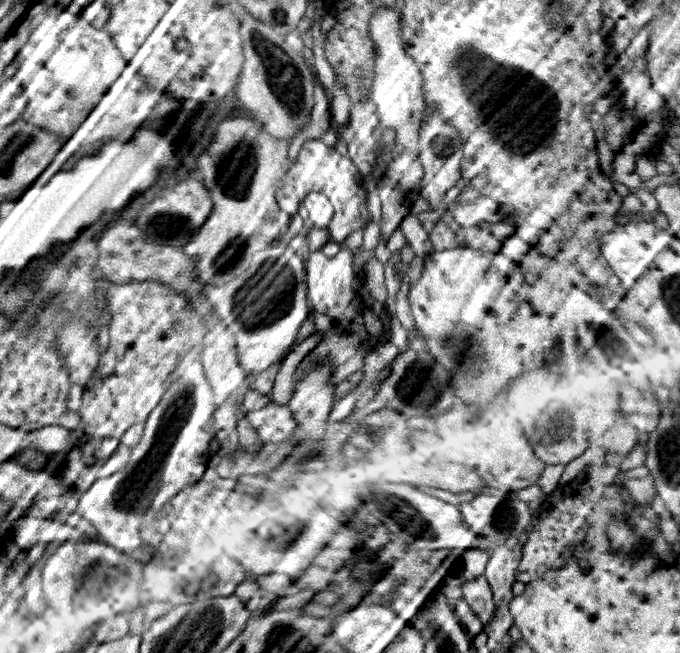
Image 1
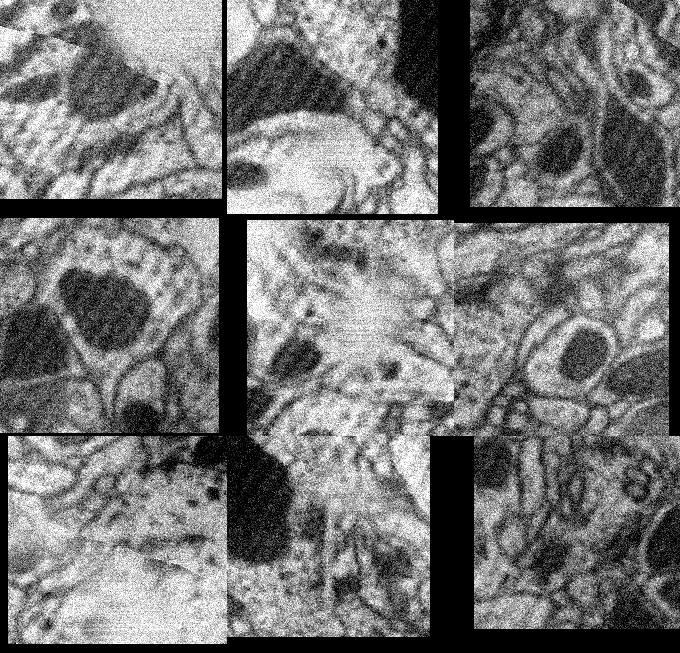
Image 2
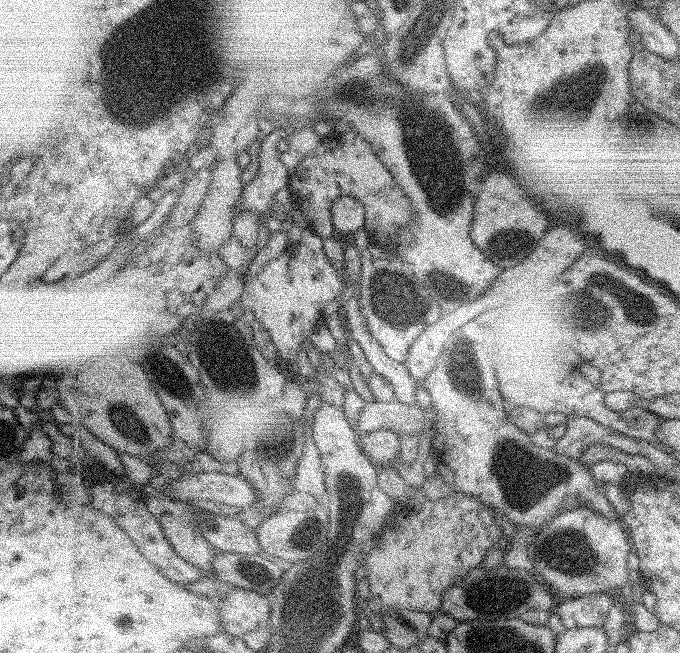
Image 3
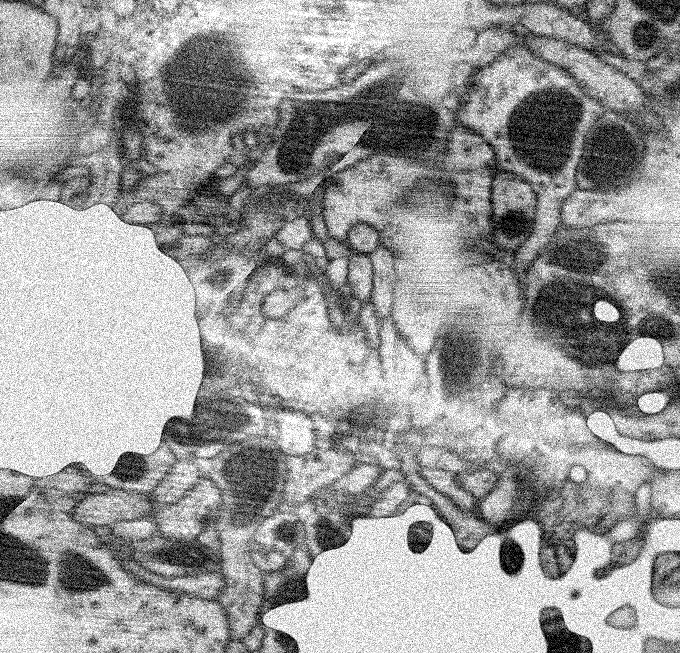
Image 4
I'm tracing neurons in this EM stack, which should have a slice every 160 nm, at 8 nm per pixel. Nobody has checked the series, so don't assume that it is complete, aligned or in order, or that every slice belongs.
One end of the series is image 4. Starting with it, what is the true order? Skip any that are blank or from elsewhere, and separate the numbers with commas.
4, 2, 3, 1

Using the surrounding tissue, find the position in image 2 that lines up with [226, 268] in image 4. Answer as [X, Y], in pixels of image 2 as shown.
[262, 275]

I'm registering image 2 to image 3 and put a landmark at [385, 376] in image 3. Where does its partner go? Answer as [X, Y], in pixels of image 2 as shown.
[513, 548]

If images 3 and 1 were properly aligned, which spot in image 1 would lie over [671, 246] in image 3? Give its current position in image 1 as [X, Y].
[6, 232]

